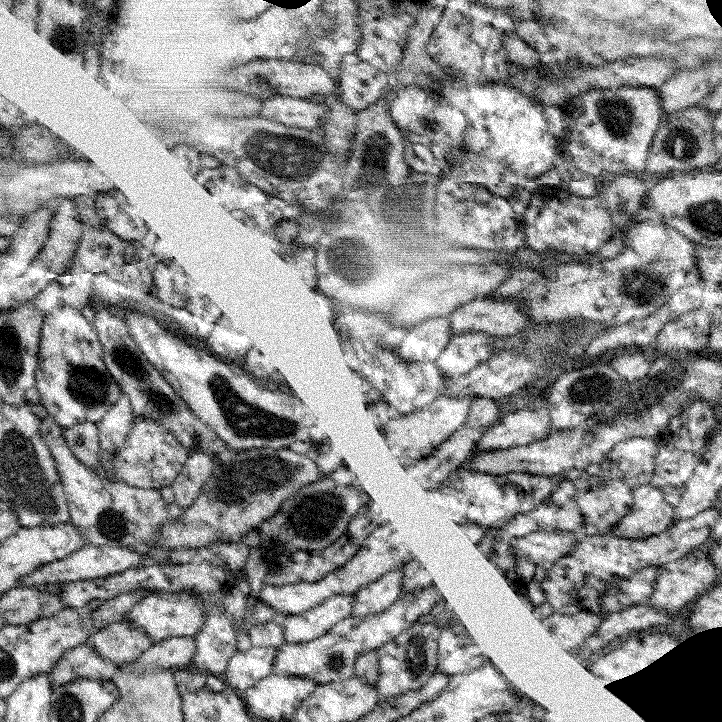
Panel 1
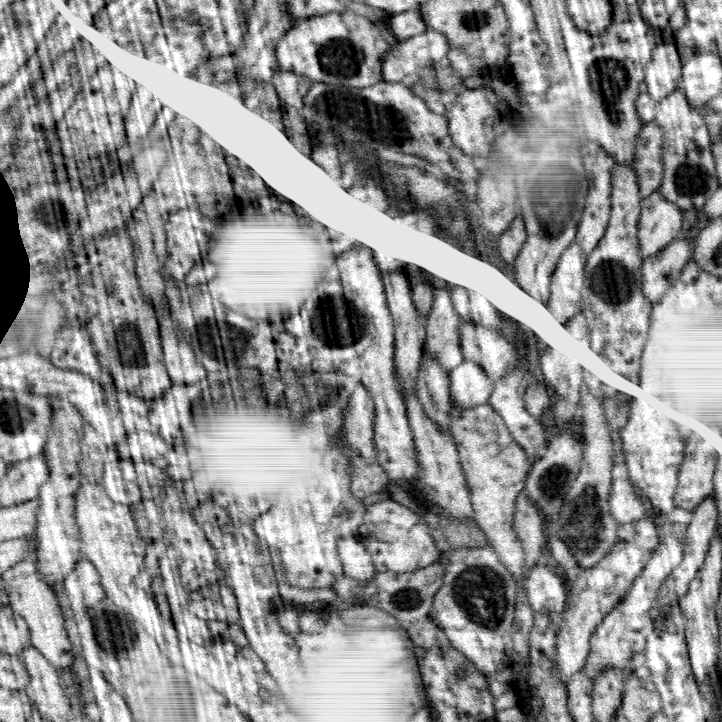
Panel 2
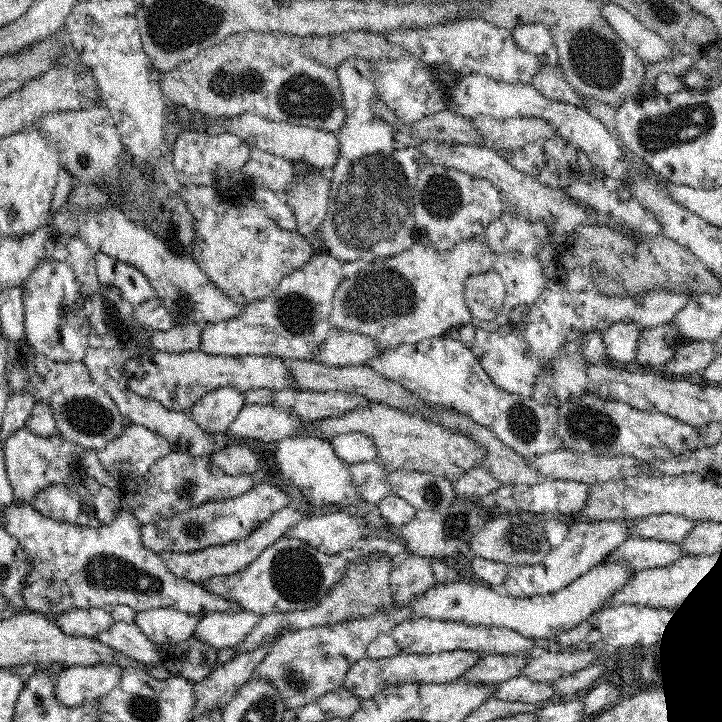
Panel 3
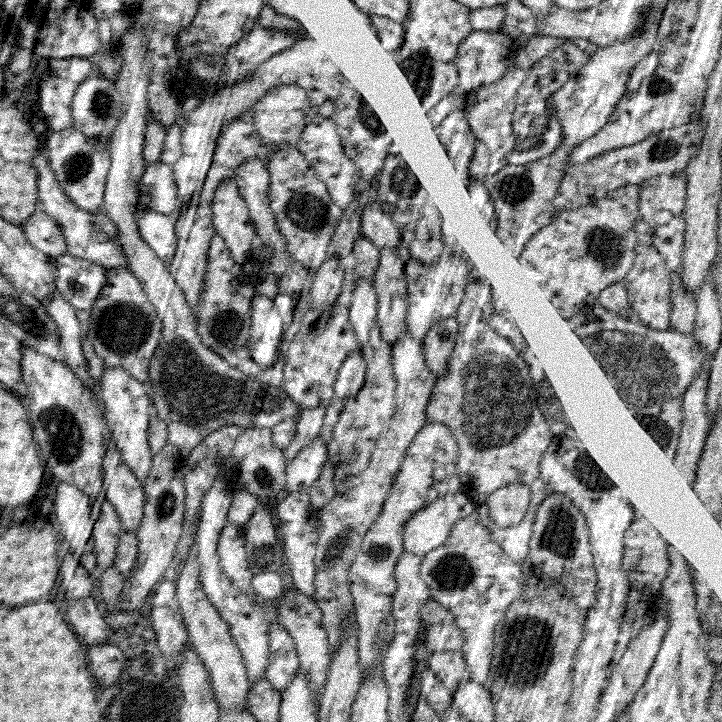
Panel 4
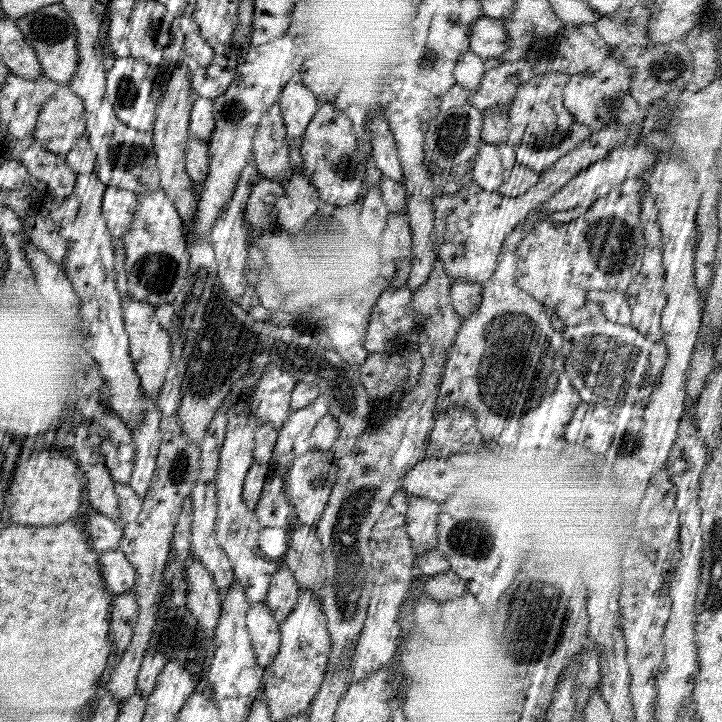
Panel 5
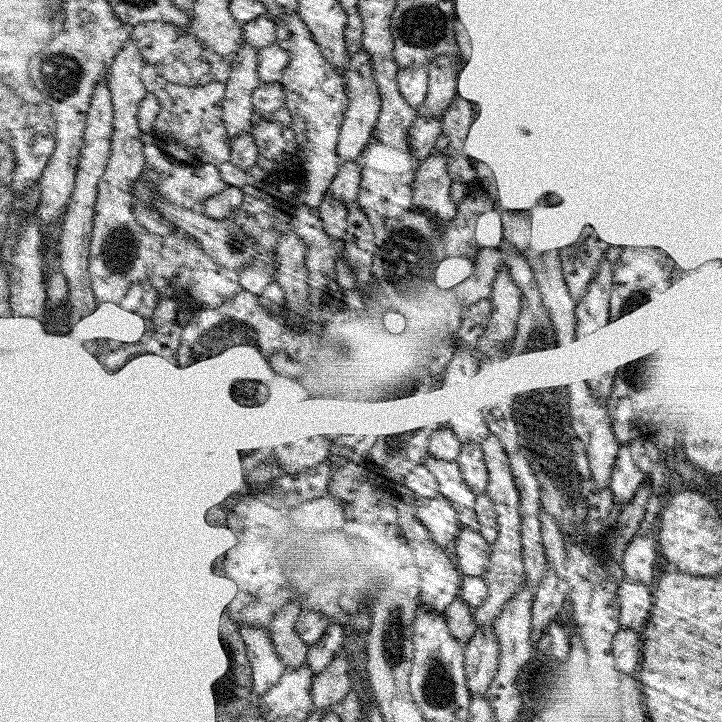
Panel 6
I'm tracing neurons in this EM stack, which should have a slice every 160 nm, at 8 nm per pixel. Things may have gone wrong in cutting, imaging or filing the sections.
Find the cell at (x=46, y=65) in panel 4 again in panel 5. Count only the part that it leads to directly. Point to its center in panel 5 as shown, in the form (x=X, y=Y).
(x=123, y=8)

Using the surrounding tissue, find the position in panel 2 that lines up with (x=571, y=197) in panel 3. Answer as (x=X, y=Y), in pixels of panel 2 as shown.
(x=241, y=607)

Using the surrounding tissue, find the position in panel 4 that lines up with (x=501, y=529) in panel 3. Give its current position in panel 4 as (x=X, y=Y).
(x=273, y=531)

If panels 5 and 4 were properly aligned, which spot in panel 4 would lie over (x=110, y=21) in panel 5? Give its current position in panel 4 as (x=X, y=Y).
(x=51, y=89)

